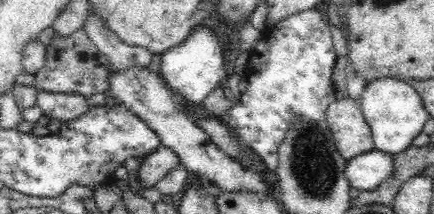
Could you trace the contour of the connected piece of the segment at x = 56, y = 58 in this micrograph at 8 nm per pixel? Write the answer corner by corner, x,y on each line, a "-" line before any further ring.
78,29
68,37
54,35
50,45
46,48
46,65
35,75
38,89
67,94
80,92
87,98
110,89
109,61
103,53
98,51
84,29

